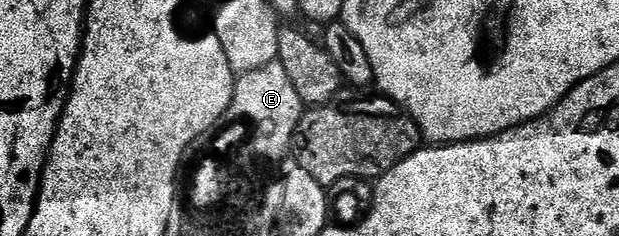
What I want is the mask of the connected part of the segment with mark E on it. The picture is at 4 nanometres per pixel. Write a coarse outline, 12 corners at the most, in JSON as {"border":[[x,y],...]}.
{"border":[[280,61],[238,74],[230,107],[269,155],[294,146],[303,104]]}

